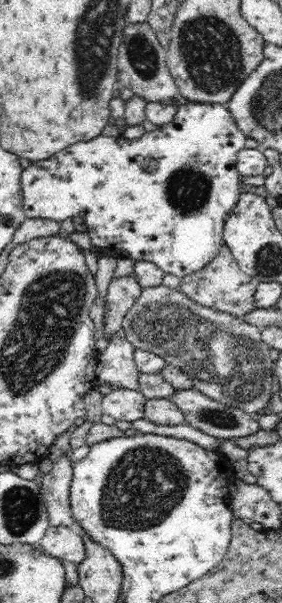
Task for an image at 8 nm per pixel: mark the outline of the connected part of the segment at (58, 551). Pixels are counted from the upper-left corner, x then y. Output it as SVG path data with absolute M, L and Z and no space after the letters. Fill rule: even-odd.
M78 526L48 527L40 540L43 550L62 561L78 564L85 557L85 546L81 537L82 529Z

